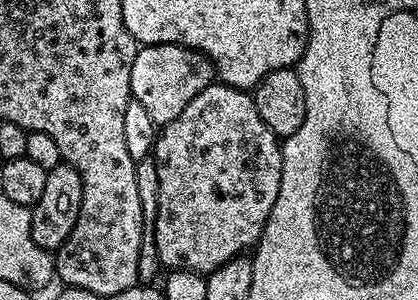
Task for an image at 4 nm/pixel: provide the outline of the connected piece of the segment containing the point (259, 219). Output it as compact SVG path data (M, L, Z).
M221 82L209 84L184 110L180 110L177 118L172 118L172 122L161 125L158 138L154 142L152 159L156 162L156 178L160 178L160 190L158 191L158 208L152 213L154 229L152 235L156 242L156 254L160 258L162 268L173 270L190 270L209 274L218 268L224 267L229 260L249 253L257 245L260 234L272 214L272 206L276 202L276 194L280 194L280 178L282 177L282 146L279 137L275 136L268 126L264 126L264 118L260 118L260 113L256 111L256 102L249 91L233 88Z

